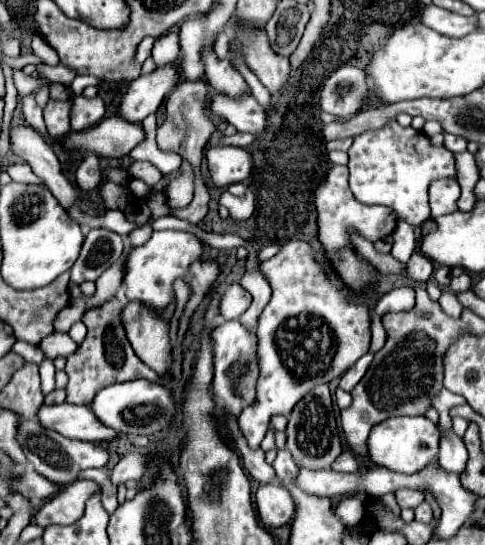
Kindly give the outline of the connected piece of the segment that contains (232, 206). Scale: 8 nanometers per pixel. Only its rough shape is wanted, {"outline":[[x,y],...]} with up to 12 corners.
{"outline":[[222,191],[220,205],[232,219],[248,219],[254,211],[254,195],[236,197]]}

